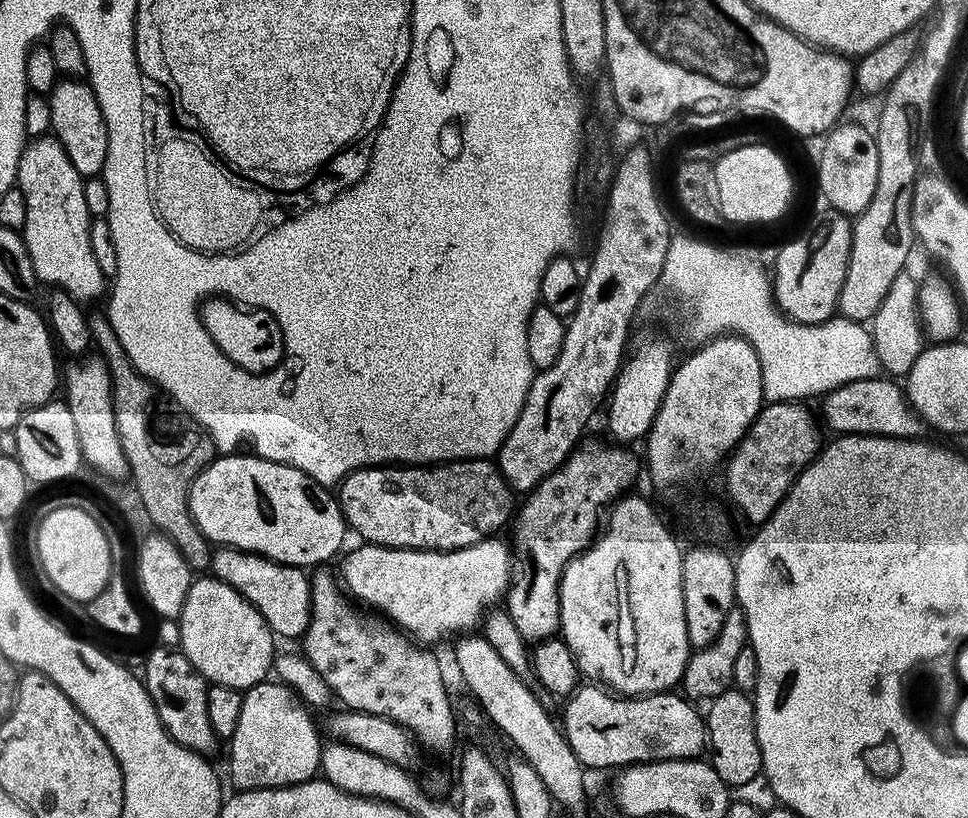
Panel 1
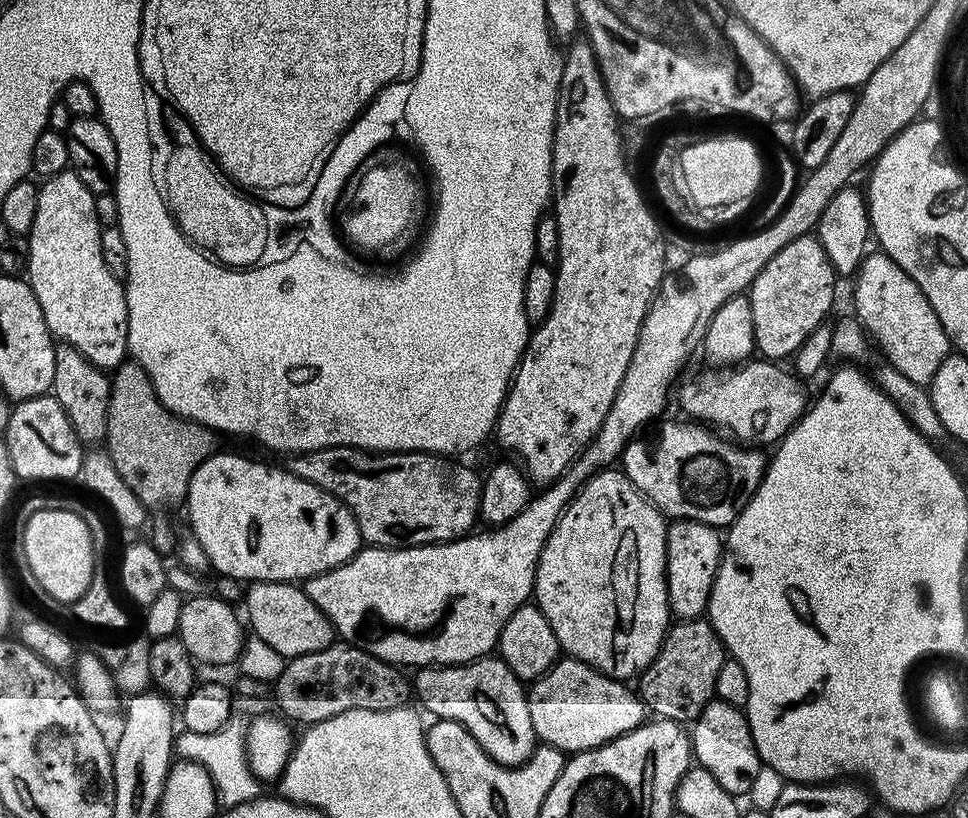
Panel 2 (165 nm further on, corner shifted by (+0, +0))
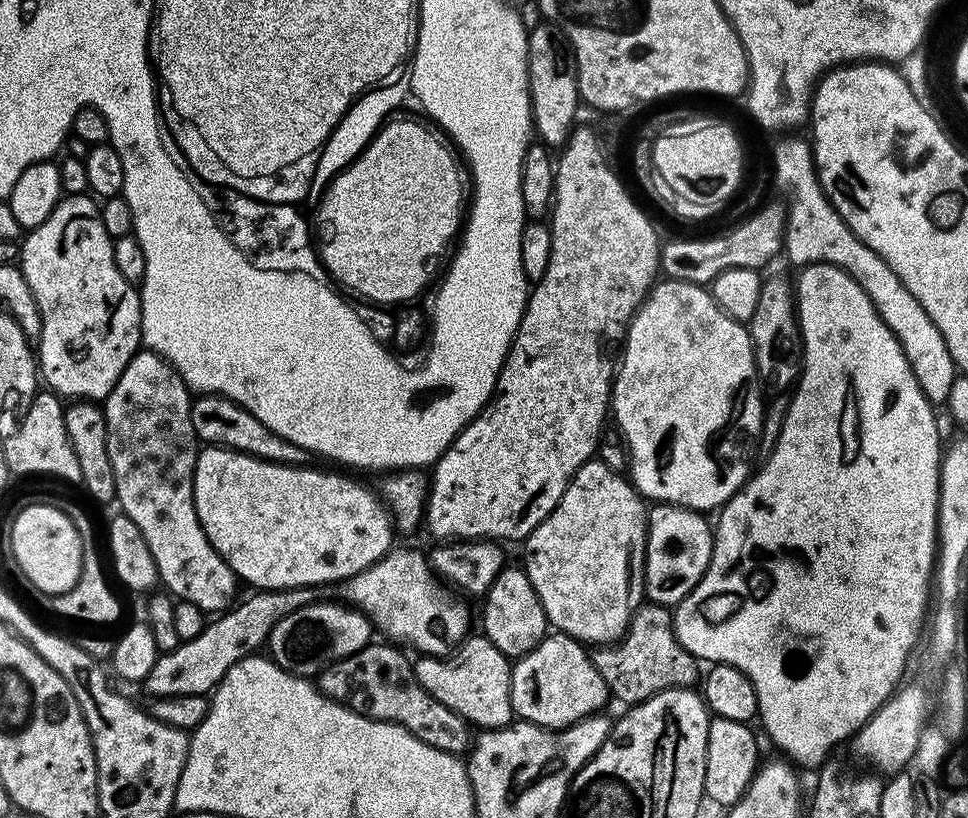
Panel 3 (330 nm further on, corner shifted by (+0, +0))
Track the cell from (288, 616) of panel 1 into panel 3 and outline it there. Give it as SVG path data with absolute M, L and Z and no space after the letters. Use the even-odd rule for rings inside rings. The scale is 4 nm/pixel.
M343 602L335 603L308 604L294 610L294 614L286 614L286 618L274 626L268 635L266 648L278 667L291 672L293 676L316 678L328 665L342 658L350 658L350 654L373 643L374 625L368 615Z

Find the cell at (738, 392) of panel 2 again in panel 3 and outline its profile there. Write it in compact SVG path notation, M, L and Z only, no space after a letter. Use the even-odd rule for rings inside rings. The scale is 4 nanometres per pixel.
M664 278L661 279L659 283L653 287L652 291L648 293L647 298L640 306L640 311L632 317L626 333L626 339L623 341L622 347L624 347L624 357L622 357L621 360L619 357L618 367L615 369L614 379L612 382L612 403L610 405L610 416L613 421L616 419L616 421L614 421L615 427L618 429L623 439L626 449L626 468L630 473L630 479L632 484L635 486L636 491L644 497L645 501L677 504L679 508L689 508L691 512L699 512L701 514L708 514L708 511L710 511L711 508L713 508L713 510L723 508L724 503L726 503L726 501L730 499L739 488L742 488L745 484L747 484L749 476L751 476L754 471L754 466L751 464L744 464L744 460L748 460L748 452L752 452L752 444L758 440L758 426L760 426L764 421L764 412L766 407L765 397L760 397L760 392L762 393L762 381L760 379L760 373L756 370L756 355L752 349L752 336L750 333L748 333L747 327L745 327L741 321L727 316L727 314L725 314L714 302L711 291L709 291L707 287L699 284L687 284L684 281Z

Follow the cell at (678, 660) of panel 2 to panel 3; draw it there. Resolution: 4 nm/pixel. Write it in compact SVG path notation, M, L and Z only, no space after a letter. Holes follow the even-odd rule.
M641 604L623 638L615 644L597 647L591 653L592 665L602 674L609 693L624 706L641 704L668 688L692 688L701 679L702 664L678 642L672 629L672 612L663 604Z

